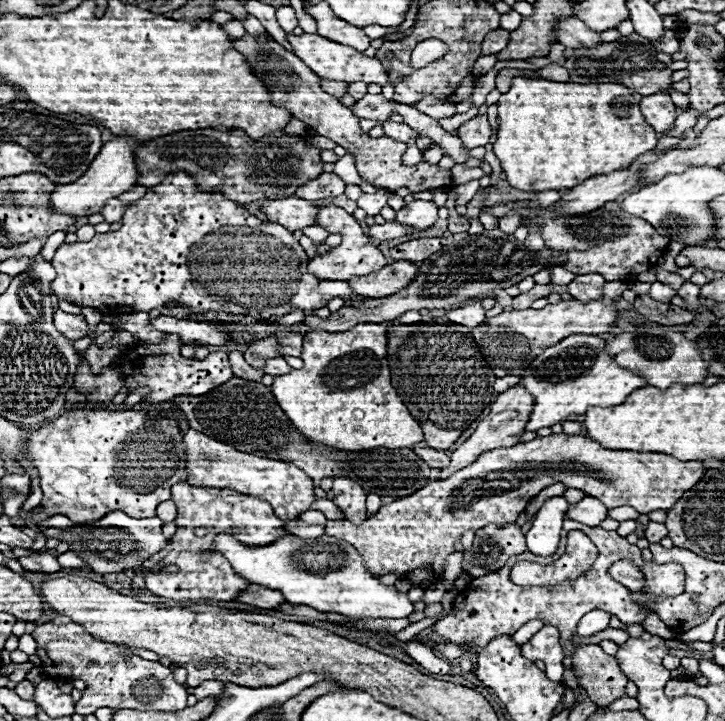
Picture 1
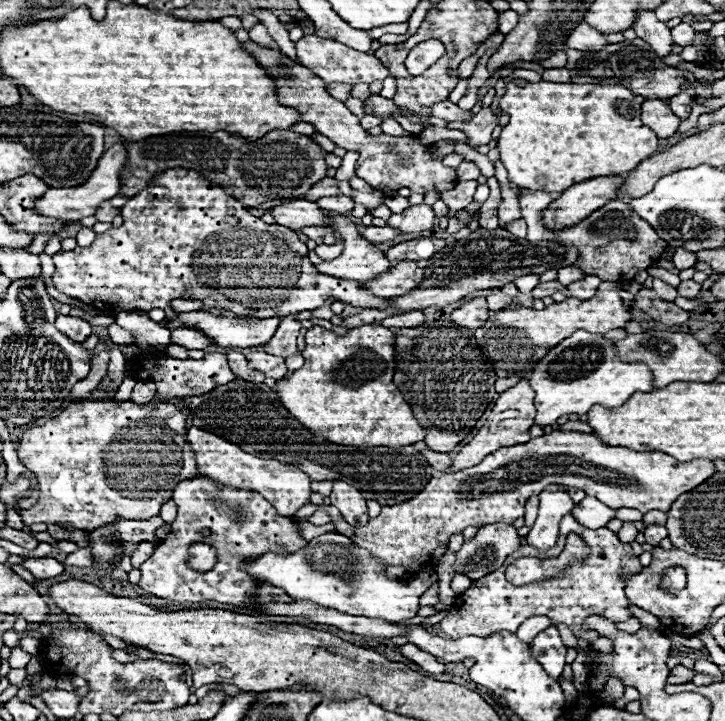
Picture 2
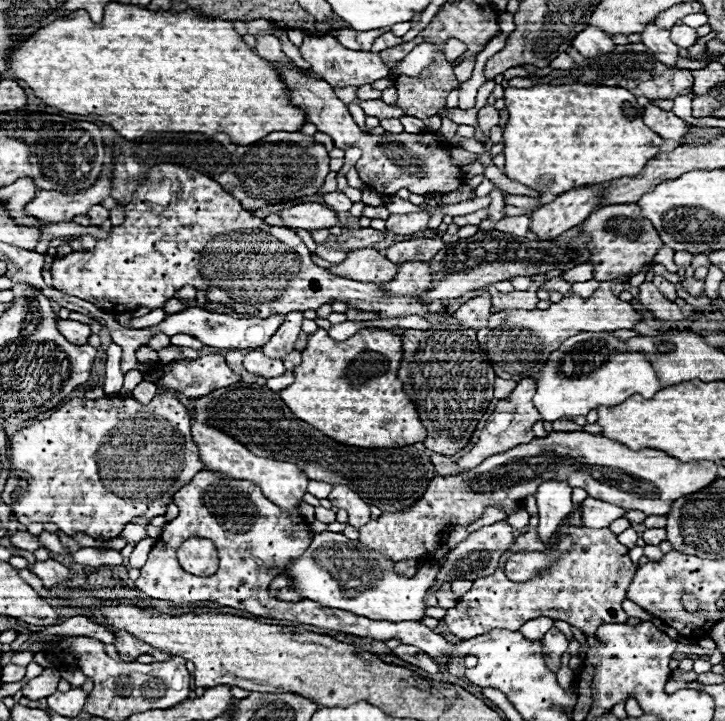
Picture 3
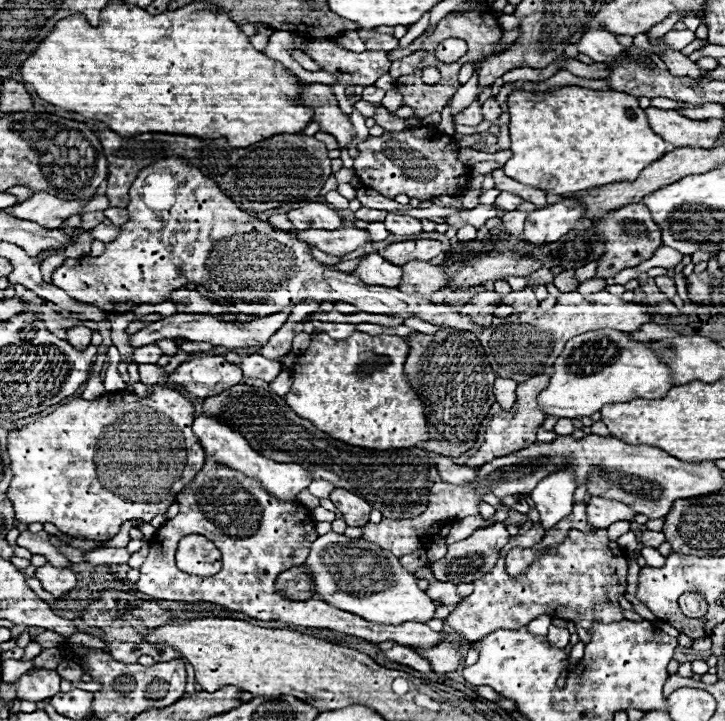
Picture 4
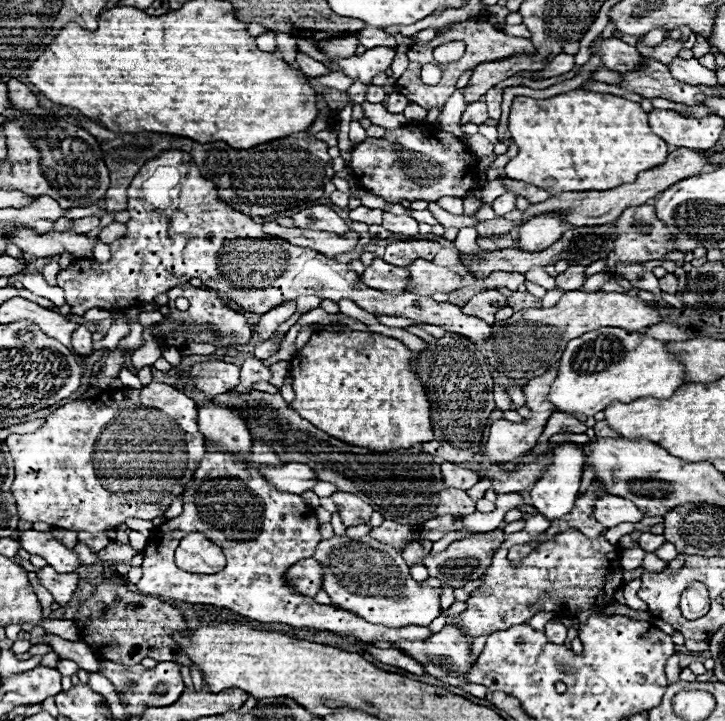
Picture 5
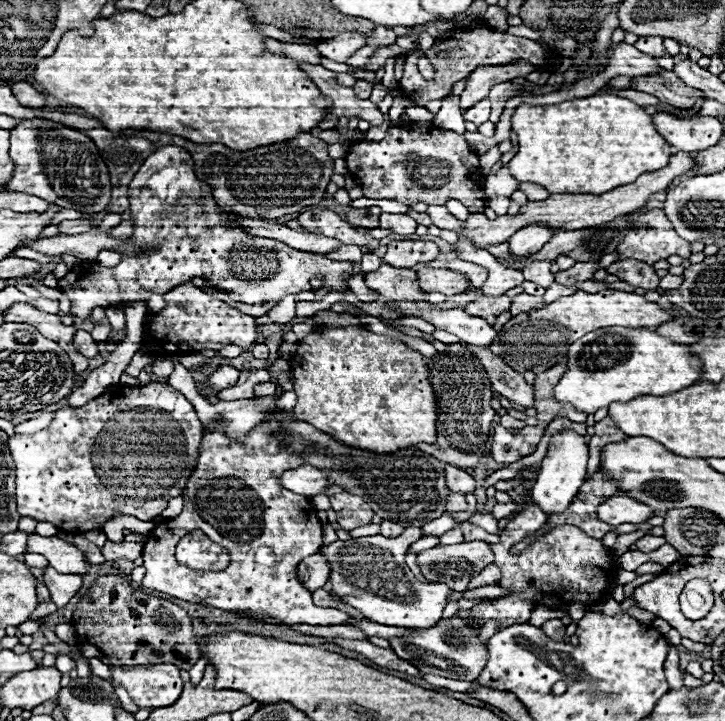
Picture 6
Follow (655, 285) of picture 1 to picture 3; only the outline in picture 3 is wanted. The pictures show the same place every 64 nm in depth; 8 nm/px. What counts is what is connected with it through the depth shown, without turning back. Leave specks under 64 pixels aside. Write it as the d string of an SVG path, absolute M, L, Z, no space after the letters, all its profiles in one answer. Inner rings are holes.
M654 276L652 282L656 284L656 288L658 288L668 300L676 300L676 298L678 298L678 296L676 296L676 288L674 288L674 284L668 282L666 278L662 278L662 276Z

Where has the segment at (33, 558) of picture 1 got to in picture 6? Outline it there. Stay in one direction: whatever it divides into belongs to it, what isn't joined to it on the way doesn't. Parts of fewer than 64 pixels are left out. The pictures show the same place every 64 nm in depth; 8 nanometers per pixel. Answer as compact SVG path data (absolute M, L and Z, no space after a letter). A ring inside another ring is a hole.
M52 566L46 568L44 578L46 578L46 586L50 590L52 602L58 608L64 608L76 596L76 592L82 586L82 576L80 574L60 574L60 572L52 570Z

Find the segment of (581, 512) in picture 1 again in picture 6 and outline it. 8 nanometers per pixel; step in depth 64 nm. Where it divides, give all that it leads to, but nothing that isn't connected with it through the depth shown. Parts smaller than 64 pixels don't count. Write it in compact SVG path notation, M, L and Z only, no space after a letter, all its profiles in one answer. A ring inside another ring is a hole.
M612 496L604 504L600 504L600 510L598 510L598 518L612 526L642 524L652 516L656 516L656 510L628 496Z

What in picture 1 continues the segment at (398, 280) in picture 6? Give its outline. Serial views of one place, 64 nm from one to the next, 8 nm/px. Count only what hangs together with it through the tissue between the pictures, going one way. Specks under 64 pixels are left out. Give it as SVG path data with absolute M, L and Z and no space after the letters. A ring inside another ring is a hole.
M318 206L318 226L326 228L330 234L340 234L342 236L342 244L336 246L330 254L326 256L316 256L308 262L308 272L322 278L322 280L348 280L354 276L364 276L364 274L372 274L380 268L384 268L386 256L370 242L370 238L362 232L362 226L354 220L352 214L344 212L338 206Z

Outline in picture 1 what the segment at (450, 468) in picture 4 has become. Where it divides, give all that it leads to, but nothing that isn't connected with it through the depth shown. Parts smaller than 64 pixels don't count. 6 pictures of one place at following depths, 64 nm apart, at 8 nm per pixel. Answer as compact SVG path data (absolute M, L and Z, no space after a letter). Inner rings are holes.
M414 448L416 454L420 454L420 458L424 458L424 462L428 462L430 468L446 468L448 462L450 462L450 456L448 452L442 452L442 450L434 450L434 448Z

